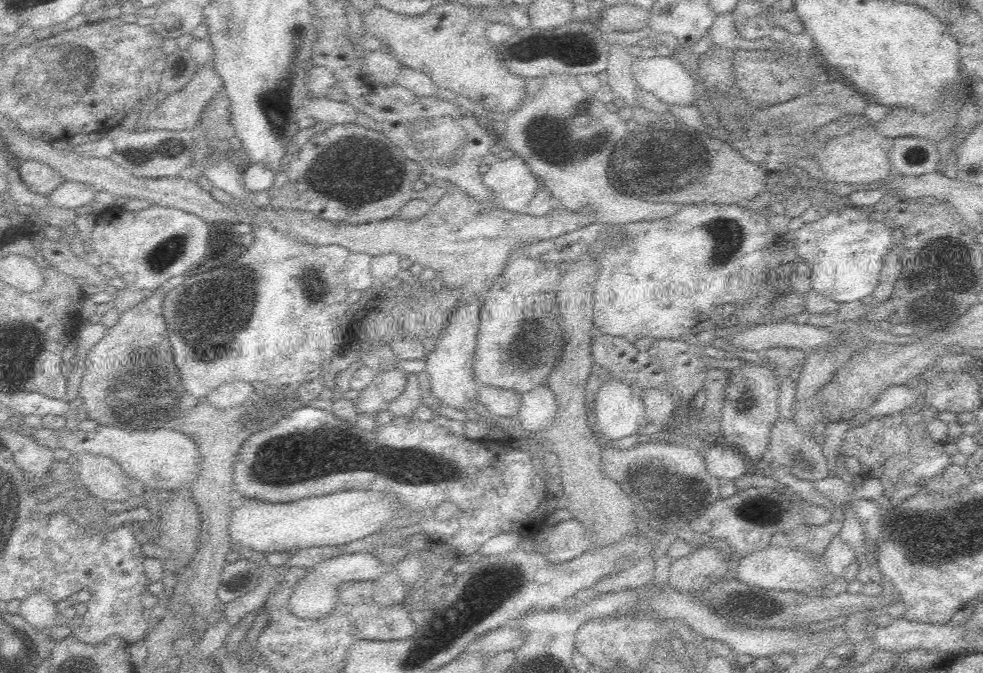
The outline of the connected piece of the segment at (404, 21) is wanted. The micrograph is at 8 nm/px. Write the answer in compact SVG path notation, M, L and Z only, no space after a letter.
M446 2L444 6L434 6L422 16L404 16L394 14L386 8L372 8L362 14L360 26L364 26L366 34L380 38L402 64L422 72L428 70L428 66L434 66L434 70L448 76L438 80L436 92L453 98L456 98L456 94L470 98L474 102L480 102L484 108L492 108L492 112L510 112L528 96L528 80L520 74L508 72L496 48L486 40L484 28L502 15L487 9L484 12L488 14L478 16L468 5L450 2Z

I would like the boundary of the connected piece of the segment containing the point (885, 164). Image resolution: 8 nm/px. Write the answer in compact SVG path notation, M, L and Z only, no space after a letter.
M858 125L850 134L836 136L832 140L828 140L826 146L818 151L818 160L820 160L820 166L826 174L826 178L833 183L842 182L838 185L843 189L854 184L862 184L862 182L878 184L878 180L886 178L890 172L888 152L890 152L890 148L893 148L893 143L894 139L884 138L878 132L878 128Z

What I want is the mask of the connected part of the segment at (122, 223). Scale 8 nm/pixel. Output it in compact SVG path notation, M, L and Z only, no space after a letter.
M149 206L146 210L140 212L126 211L121 207L120 210L108 210L110 214L106 214L106 218L110 216L108 222L102 220L102 224L96 224L92 230L92 246L96 250L96 254L110 264L118 276L122 280L126 280L128 286L134 288L148 288L148 290L156 290L160 288L160 284L166 278L174 278L174 276L182 276L188 270L200 266L206 258L206 250L208 250L208 238L210 238L210 230L208 224L202 218L194 216L184 210L178 210L177 207L168 206Z

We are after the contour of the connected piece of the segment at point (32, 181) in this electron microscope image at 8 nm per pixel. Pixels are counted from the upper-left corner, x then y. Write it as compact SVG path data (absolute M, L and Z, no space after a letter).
M37 160L15 162L15 167L28 189L42 196L52 194L65 181L55 167Z

